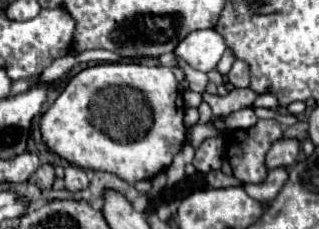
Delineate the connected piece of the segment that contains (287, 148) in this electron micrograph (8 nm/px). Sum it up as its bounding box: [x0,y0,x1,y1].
[267,138,301,170]

